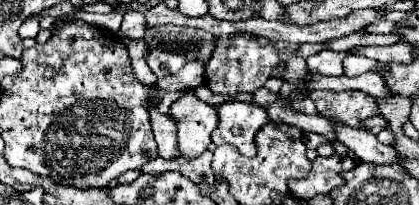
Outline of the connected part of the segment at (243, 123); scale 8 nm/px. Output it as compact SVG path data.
M229 100L217 106L217 116L219 124L211 134L213 144L231 144L239 150L239 154L253 158L257 154L253 138L257 130L269 122L267 112L255 104Z

